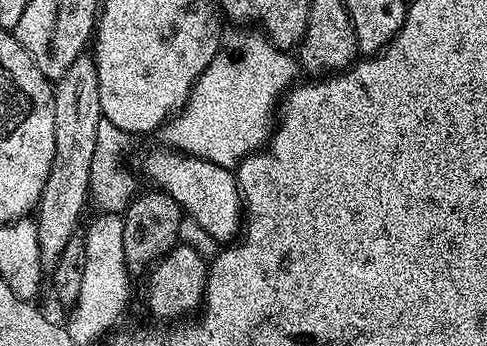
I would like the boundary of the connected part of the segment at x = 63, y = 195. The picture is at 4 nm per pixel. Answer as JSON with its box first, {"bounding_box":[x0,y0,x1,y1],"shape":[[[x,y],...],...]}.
{"bounding_box":[35,54,102,269],"shape":[[[80,54],[74,60],[72,66],[65,74],[54,83],[54,162],[50,166],[49,178],[37,205],[35,216],[36,228],[38,230],[39,262],[44,269],[55,266],[61,251],[65,245],[78,231],[78,224],[85,202],[87,203],[90,191],[91,164],[96,148],[97,126],[102,121],[100,110],[100,84],[97,82],[97,70],[94,57],[89,54]]]}

